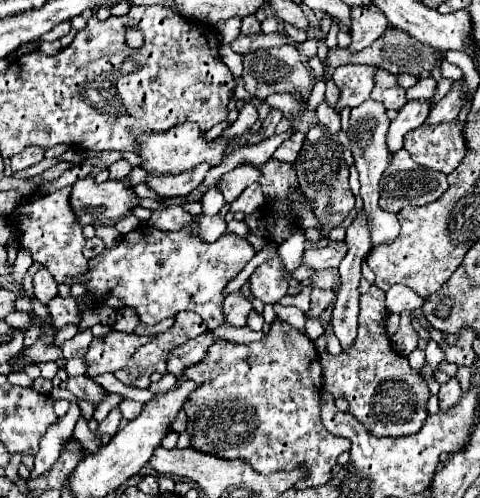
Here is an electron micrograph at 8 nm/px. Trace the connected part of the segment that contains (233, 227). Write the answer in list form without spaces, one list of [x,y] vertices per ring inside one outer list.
[[[232,219],[230,223],[228,223],[228,227],[226,227],[226,231],[224,231],[224,235],[230,235],[230,233],[234,233],[234,235],[240,235],[240,237],[248,237],[250,235],[250,229],[248,229],[248,225],[244,223],[244,221],[236,221],[236,219]]]

